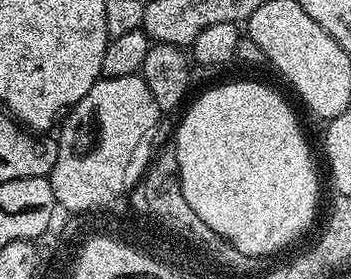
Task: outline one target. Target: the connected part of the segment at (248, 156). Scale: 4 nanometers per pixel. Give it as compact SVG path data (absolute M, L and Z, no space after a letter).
M235 80L232 84L219 84L208 87L195 101L190 101L191 109L183 116L179 129L175 132L173 147L177 154L177 162L181 166L181 183L184 187L185 202L199 211L199 217L207 220L210 228L217 229L217 234L222 234L229 242L239 244L243 252L258 252L261 256L268 250L282 249L287 240L299 240L312 227L315 220L315 207L319 204L319 176L315 173L315 160L311 157L311 148L299 129L299 120L295 117L293 109L287 105L287 100L279 92L274 92L267 84L258 84L255 80Z

